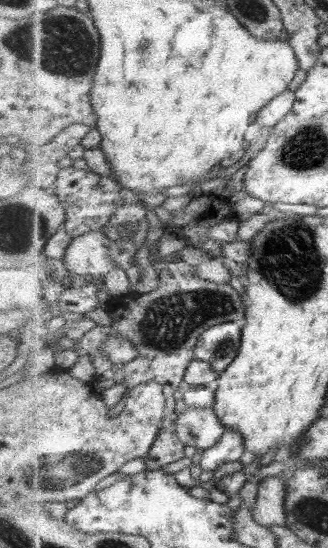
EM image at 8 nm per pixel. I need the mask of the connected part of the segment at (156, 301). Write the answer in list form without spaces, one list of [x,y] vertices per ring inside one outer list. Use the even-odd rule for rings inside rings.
[[[176,259],[168,261],[166,268],[162,268],[159,274],[159,287],[142,295],[132,294],[132,303],[127,306],[117,306],[115,310],[111,310],[113,326],[99,325],[88,330],[78,340],[77,346],[73,349],[73,355],[90,356],[90,362],[96,371],[93,377],[97,380],[112,379],[115,381],[115,384],[125,384],[129,391],[141,384],[152,381],[165,385],[167,414],[165,414],[165,422],[161,426],[157,444],[153,446],[152,452],[145,458],[149,470],[159,470],[165,464],[171,464],[171,462],[177,462],[177,460],[185,458],[185,450],[183,450],[185,446],[181,443],[177,434],[179,414],[175,412],[177,410],[177,400],[175,400],[173,394],[175,394],[175,390],[182,389],[184,386],[188,367],[196,358],[194,348],[198,345],[201,336],[206,330],[209,330],[209,327],[215,326],[216,324],[235,322],[235,320],[246,320],[245,296],[241,296],[241,292],[237,292],[237,288],[233,288],[233,284],[219,284],[217,282],[211,282],[211,280],[202,279],[201,276],[197,276],[197,271],[194,271],[191,265],[183,262],[183,260]],[[117,334],[118,336],[128,338],[133,343],[133,346],[139,350],[139,356],[134,361],[127,362],[127,364],[115,364],[107,355],[103,354],[102,348],[106,343],[106,339]]]

